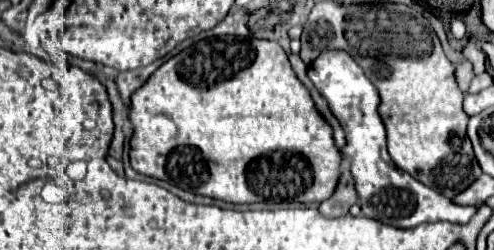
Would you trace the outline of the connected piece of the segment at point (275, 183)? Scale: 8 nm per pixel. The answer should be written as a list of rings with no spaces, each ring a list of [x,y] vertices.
[[[215,36],[195,42],[171,56],[131,94],[129,120],[133,124],[133,138],[129,142],[131,168],[191,194],[231,204],[319,204],[337,186],[341,154],[333,142],[331,128],[319,116],[307,88],[297,80],[283,48],[271,40]]]

